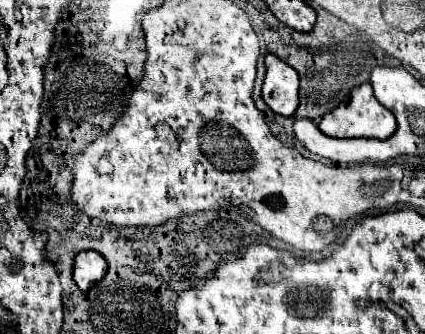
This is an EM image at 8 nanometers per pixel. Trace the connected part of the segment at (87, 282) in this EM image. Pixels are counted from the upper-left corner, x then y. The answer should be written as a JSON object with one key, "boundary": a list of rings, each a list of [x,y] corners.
{"boundary":[[[82,251],[74,259],[72,277],[80,291],[88,291],[92,285],[96,285],[104,277],[106,271],[108,271],[108,265],[106,265],[104,257],[100,257],[100,253]]]}

